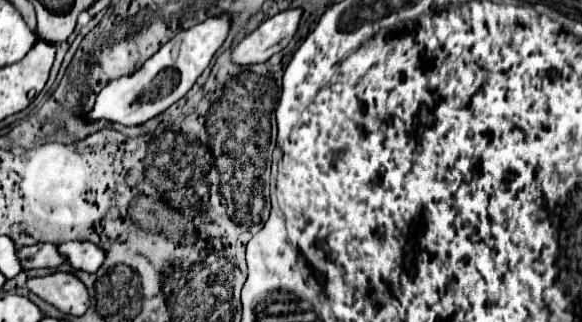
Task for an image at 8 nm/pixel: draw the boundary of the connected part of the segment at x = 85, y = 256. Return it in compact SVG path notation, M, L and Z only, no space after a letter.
M69 241L59 245L59 249L63 251L63 255L69 257L69 263L75 269L81 269L87 273L99 271L99 267L105 263L103 247L97 247L95 243L89 243L89 241Z

